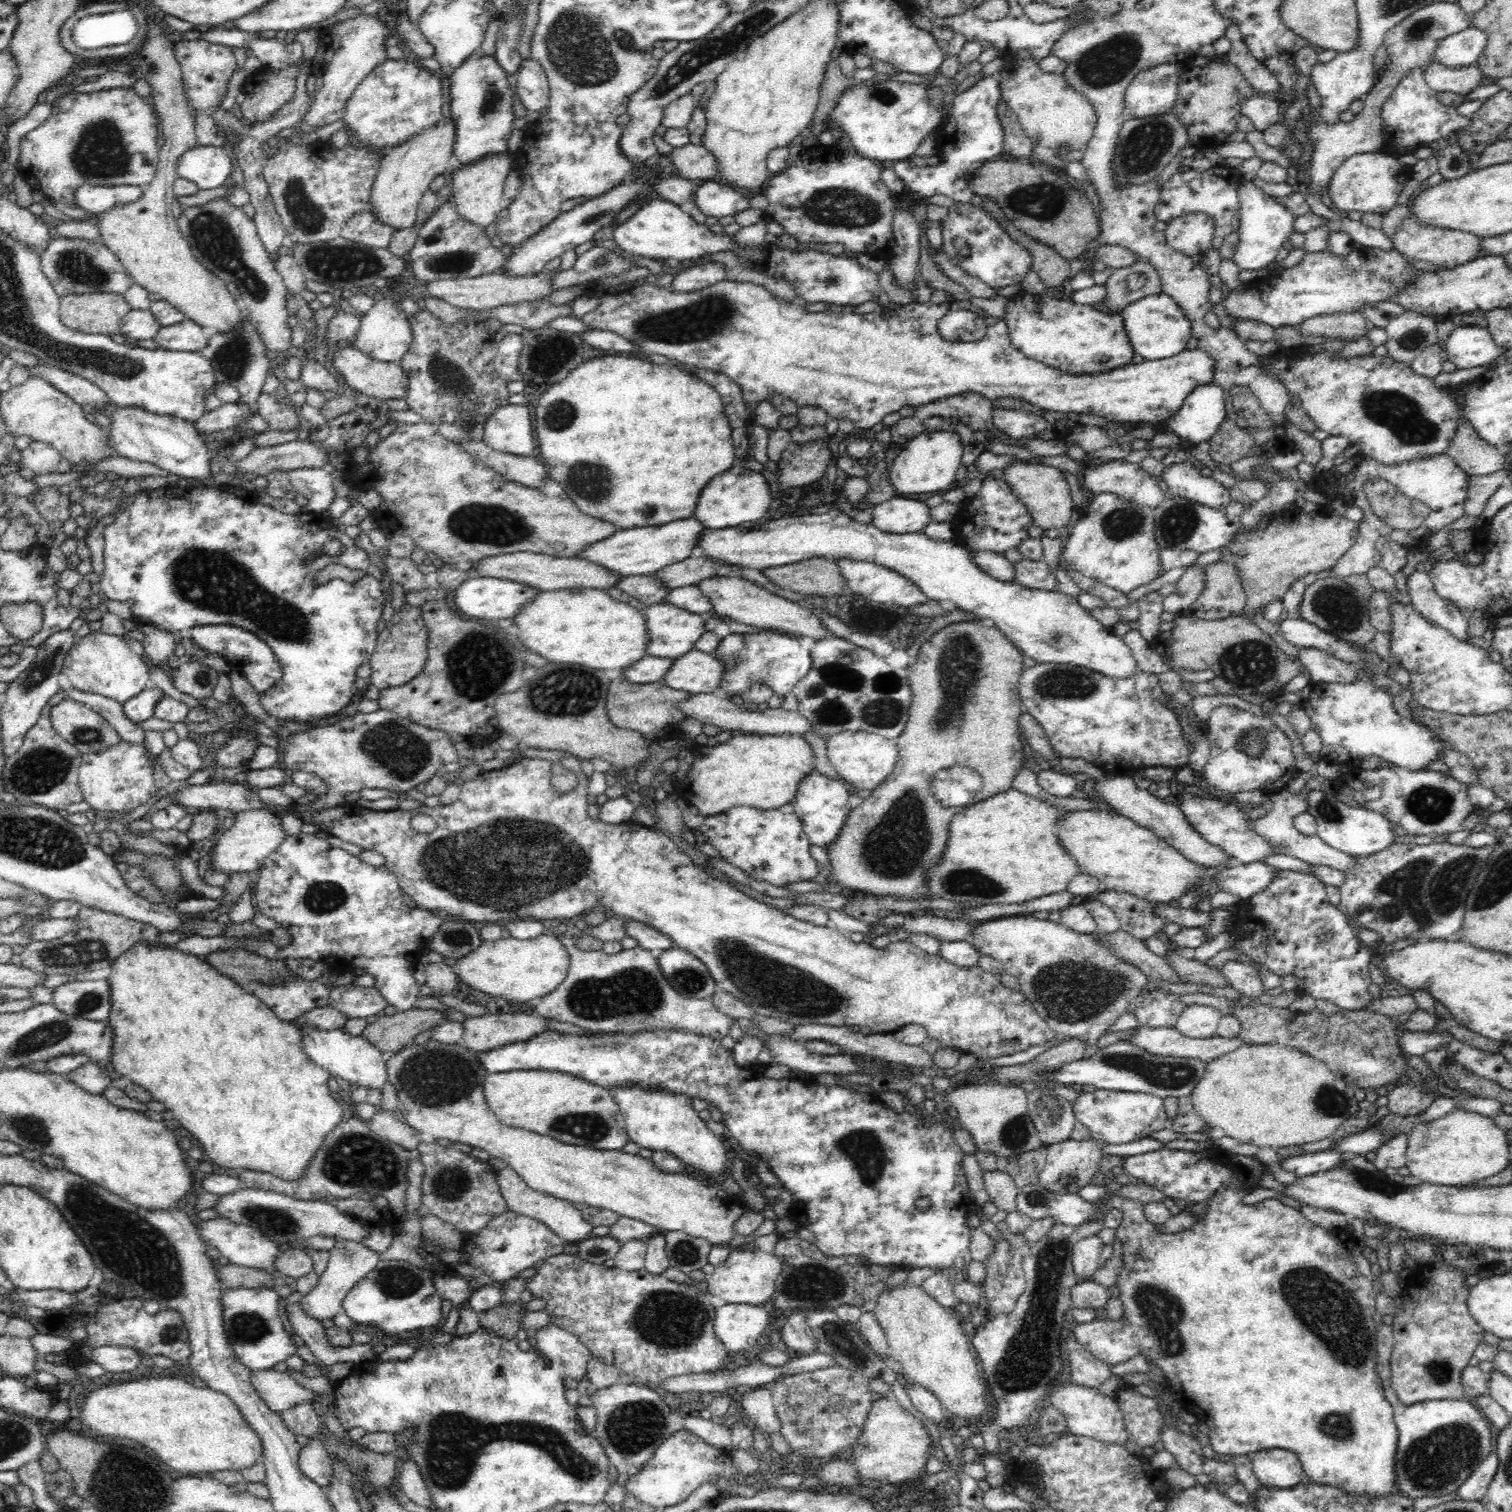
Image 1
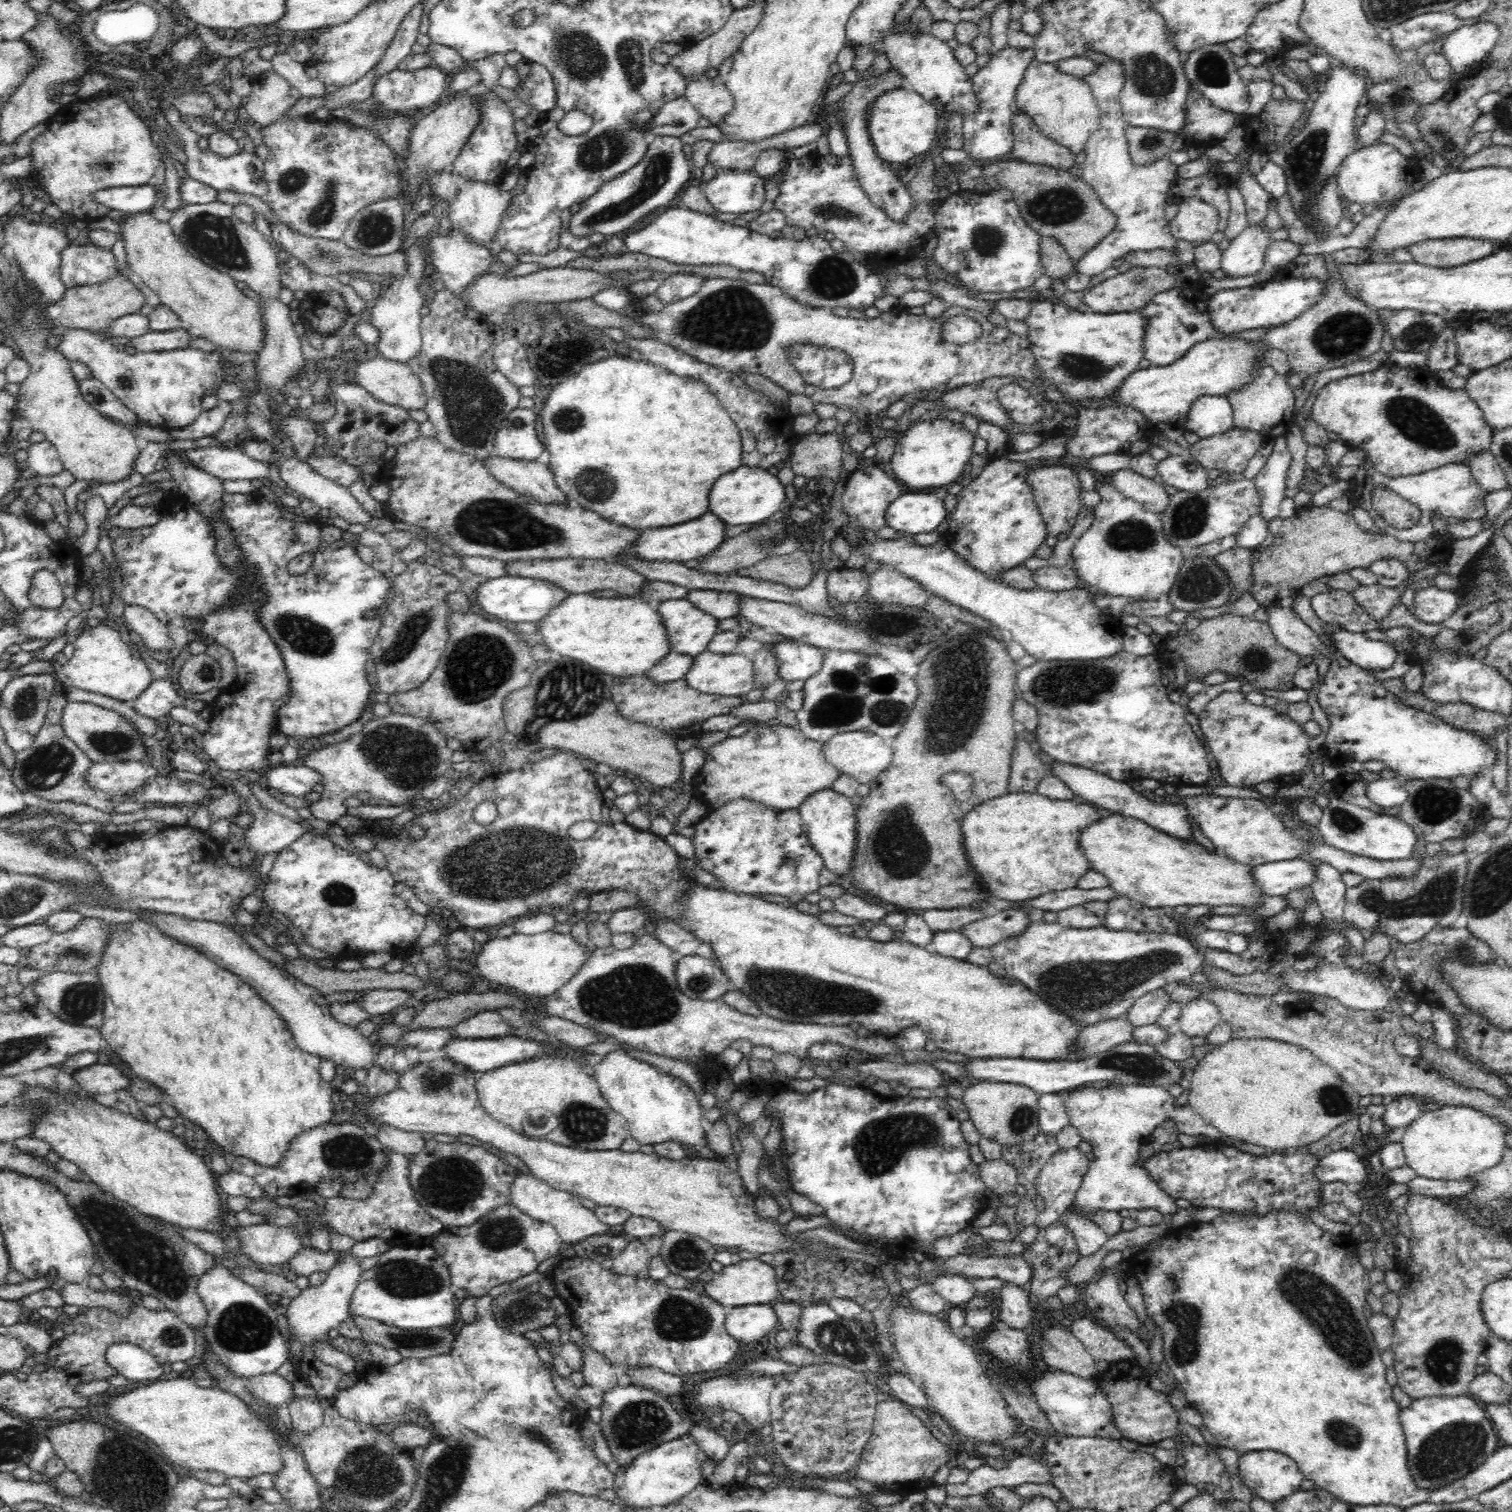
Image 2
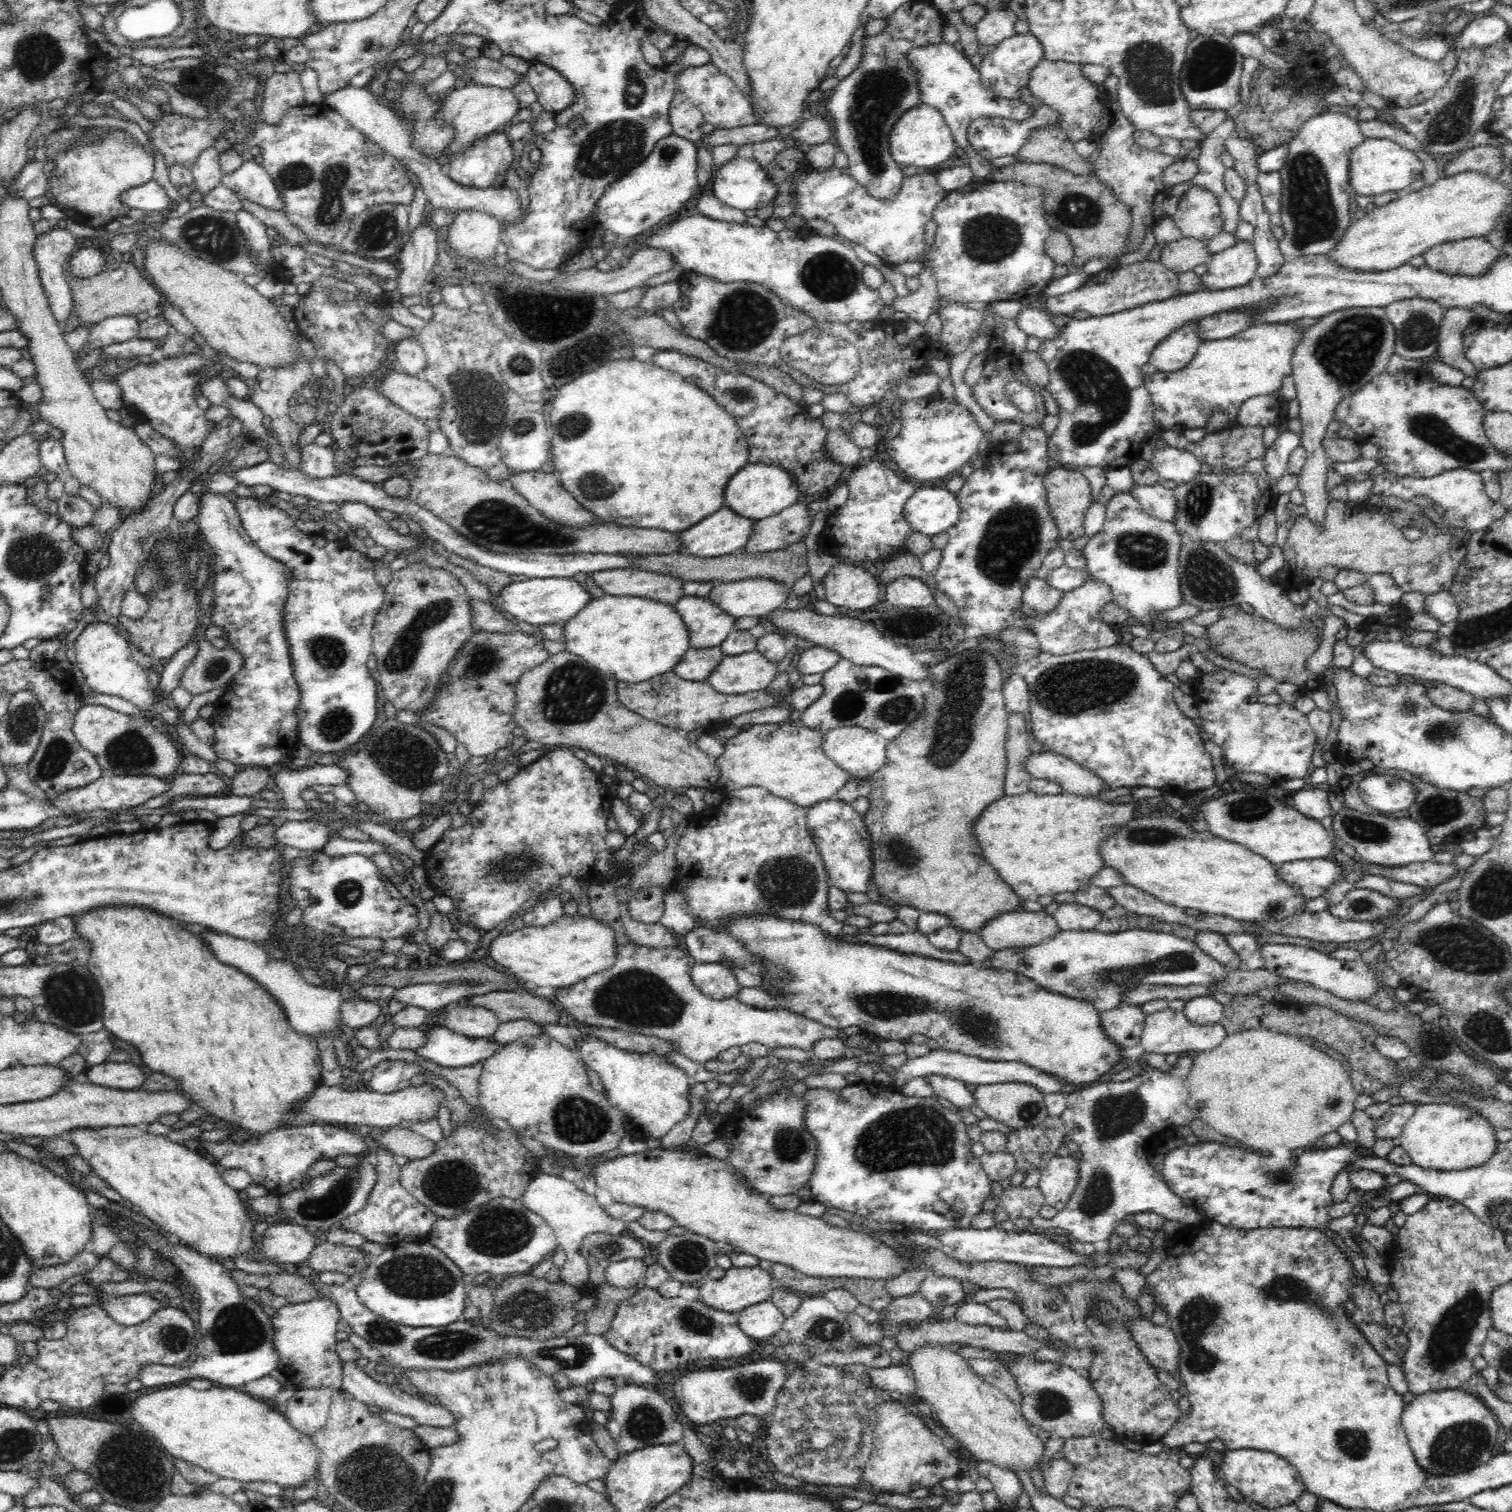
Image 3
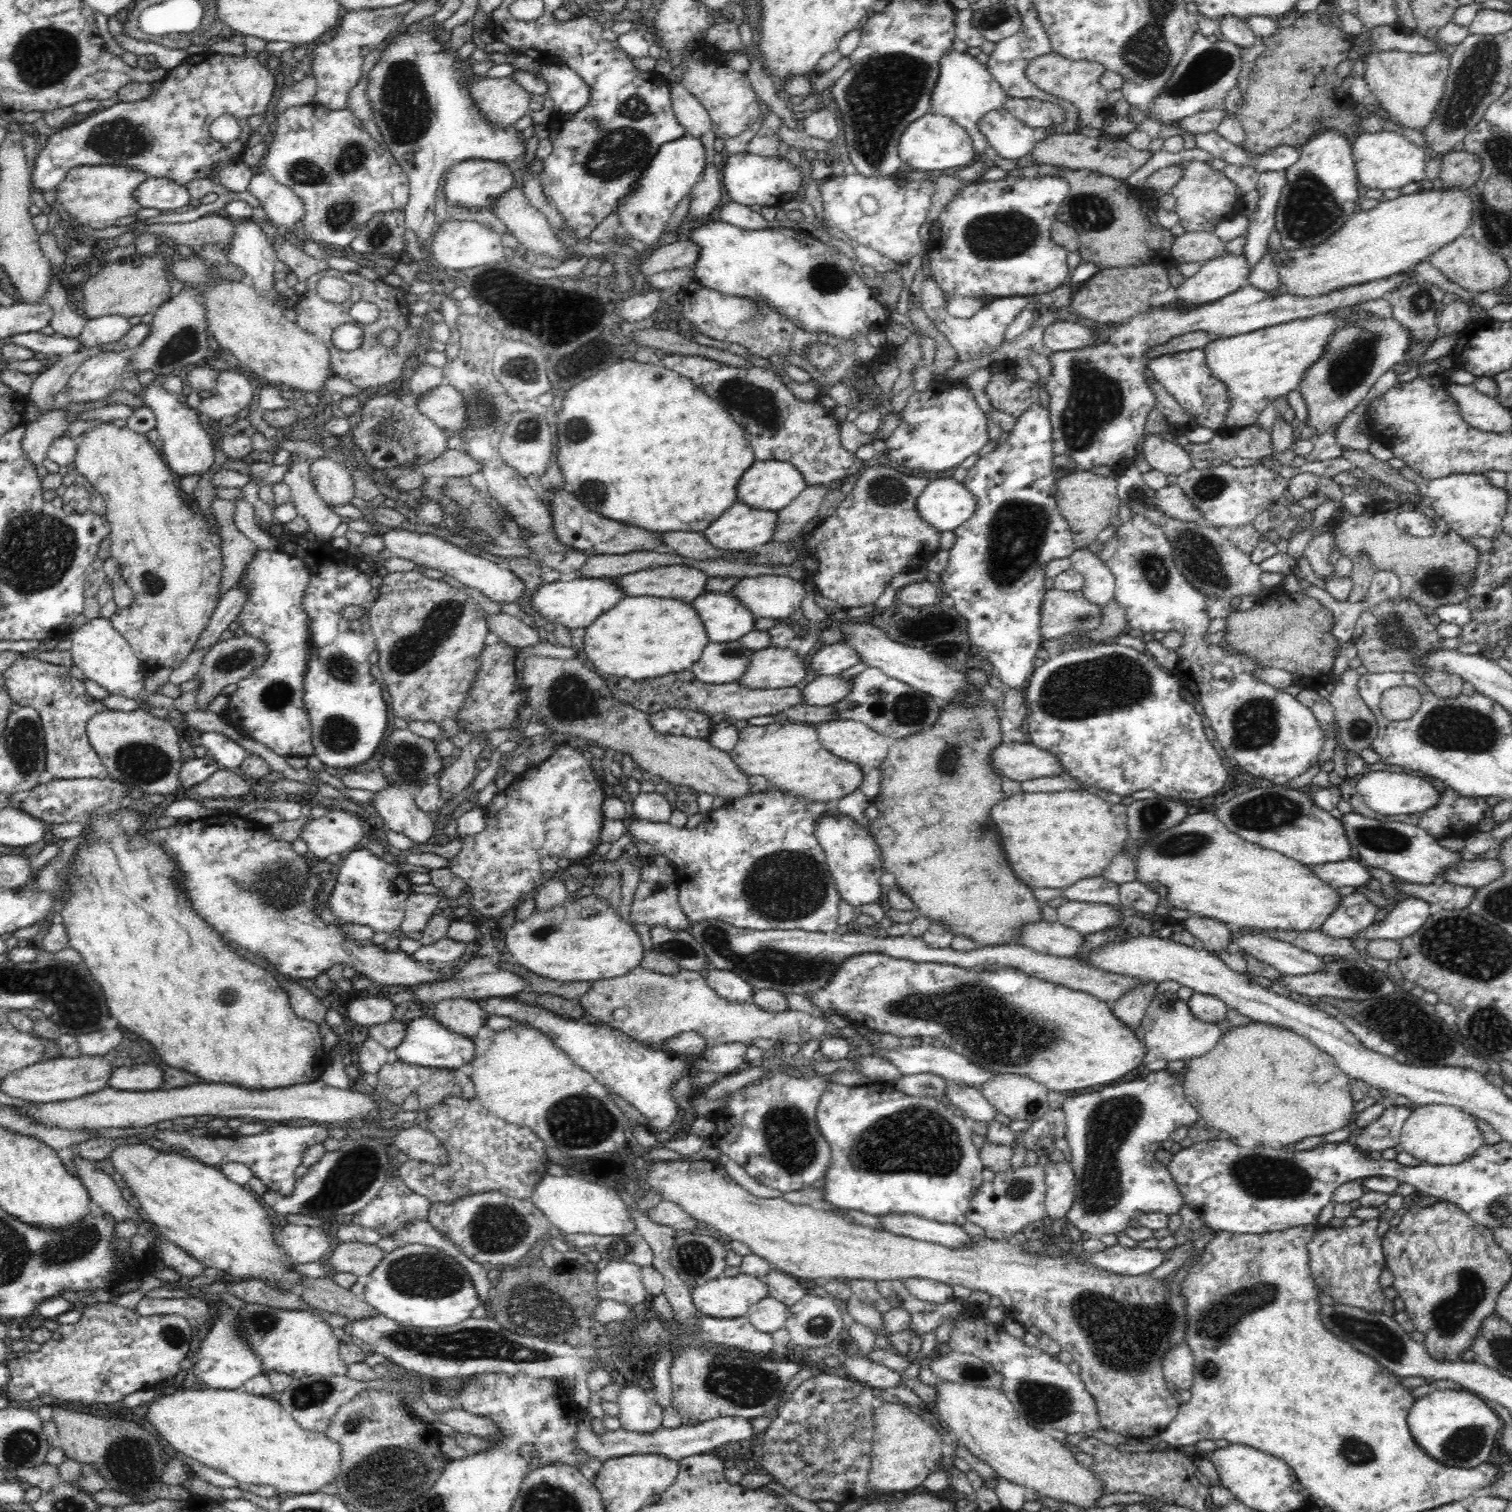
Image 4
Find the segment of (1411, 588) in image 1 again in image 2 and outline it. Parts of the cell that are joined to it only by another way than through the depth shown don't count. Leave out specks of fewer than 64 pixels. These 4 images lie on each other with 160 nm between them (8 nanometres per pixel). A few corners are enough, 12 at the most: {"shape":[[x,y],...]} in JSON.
{"shape":[[1429,584],[1415,592],[1413,614],[1441,624],[1452,616],[1459,594]]}

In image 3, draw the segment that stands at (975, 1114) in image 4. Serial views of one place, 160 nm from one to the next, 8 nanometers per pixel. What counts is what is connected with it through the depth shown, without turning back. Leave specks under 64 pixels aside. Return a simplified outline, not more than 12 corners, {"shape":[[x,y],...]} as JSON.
{"shape":[[928,1073],[933,1094],[969,1108],[972,1087],[958,1079]]}

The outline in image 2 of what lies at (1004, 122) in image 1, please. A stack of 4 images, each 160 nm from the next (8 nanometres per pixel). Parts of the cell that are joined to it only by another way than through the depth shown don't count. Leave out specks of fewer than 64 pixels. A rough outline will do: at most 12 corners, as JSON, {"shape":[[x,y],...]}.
{"shape":[[1026,113],[1013,114],[1010,155],[1073,171],[1076,155],[1044,136]]}

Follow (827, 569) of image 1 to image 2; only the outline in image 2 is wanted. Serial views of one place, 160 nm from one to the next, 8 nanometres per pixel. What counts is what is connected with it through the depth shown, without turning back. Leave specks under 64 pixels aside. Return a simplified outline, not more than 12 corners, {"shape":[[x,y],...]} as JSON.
{"shape":[[804,549],[769,555],[740,568],[738,575],[783,584],[808,586],[814,562]]}

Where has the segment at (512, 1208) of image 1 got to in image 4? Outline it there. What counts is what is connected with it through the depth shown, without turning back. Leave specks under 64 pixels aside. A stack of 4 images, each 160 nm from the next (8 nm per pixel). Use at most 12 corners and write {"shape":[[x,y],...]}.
{"shape":[[547,1173],[530,1200],[553,1232],[636,1232],[615,1188]]}

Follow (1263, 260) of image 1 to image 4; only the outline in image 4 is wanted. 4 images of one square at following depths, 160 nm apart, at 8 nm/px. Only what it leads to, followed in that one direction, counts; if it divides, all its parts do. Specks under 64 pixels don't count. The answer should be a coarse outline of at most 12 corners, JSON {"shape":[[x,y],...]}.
{"shape":[[1244,253],[1205,262],[1163,306],[1214,304],[1245,287]]}

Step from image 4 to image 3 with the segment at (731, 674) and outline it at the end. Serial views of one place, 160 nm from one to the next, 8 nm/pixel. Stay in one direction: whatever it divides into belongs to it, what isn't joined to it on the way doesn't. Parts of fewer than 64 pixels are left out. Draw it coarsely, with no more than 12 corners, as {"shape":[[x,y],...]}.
{"shape":[[720,646],[690,648],[671,672],[706,682],[724,653]]}

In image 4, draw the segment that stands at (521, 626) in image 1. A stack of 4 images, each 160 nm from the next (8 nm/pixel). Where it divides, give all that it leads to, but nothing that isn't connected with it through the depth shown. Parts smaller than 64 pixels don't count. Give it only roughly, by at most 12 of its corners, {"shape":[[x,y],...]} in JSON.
{"shape":[[626,595],[585,628],[601,675],[691,669],[708,644],[691,603]]}

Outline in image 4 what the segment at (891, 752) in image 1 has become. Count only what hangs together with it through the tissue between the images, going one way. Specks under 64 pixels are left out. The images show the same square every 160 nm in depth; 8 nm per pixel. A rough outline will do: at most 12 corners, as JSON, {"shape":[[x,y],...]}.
{"shape":[[862,722],[816,725],[822,747],[868,771],[891,740]]}

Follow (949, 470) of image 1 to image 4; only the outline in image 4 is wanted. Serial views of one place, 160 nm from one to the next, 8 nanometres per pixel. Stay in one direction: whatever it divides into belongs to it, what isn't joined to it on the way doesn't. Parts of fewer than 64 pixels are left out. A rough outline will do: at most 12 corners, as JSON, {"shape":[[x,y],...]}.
{"shape":[[968,385],[915,390],[885,440],[907,472],[955,470],[989,442]]}

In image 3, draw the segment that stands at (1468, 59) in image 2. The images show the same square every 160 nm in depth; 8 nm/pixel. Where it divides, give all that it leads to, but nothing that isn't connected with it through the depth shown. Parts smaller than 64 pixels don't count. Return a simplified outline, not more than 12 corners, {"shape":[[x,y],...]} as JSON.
{"shape":[[1476,15],[1454,40],[1468,50],[1500,42],[1508,30],[1501,17]]}

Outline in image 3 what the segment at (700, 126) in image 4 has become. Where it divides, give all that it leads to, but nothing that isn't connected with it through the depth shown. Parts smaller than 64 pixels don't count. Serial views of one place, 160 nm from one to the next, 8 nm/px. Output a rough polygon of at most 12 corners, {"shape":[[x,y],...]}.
{"shape":[[676,91],[669,110],[672,135],[700,141],[703,114]]}

